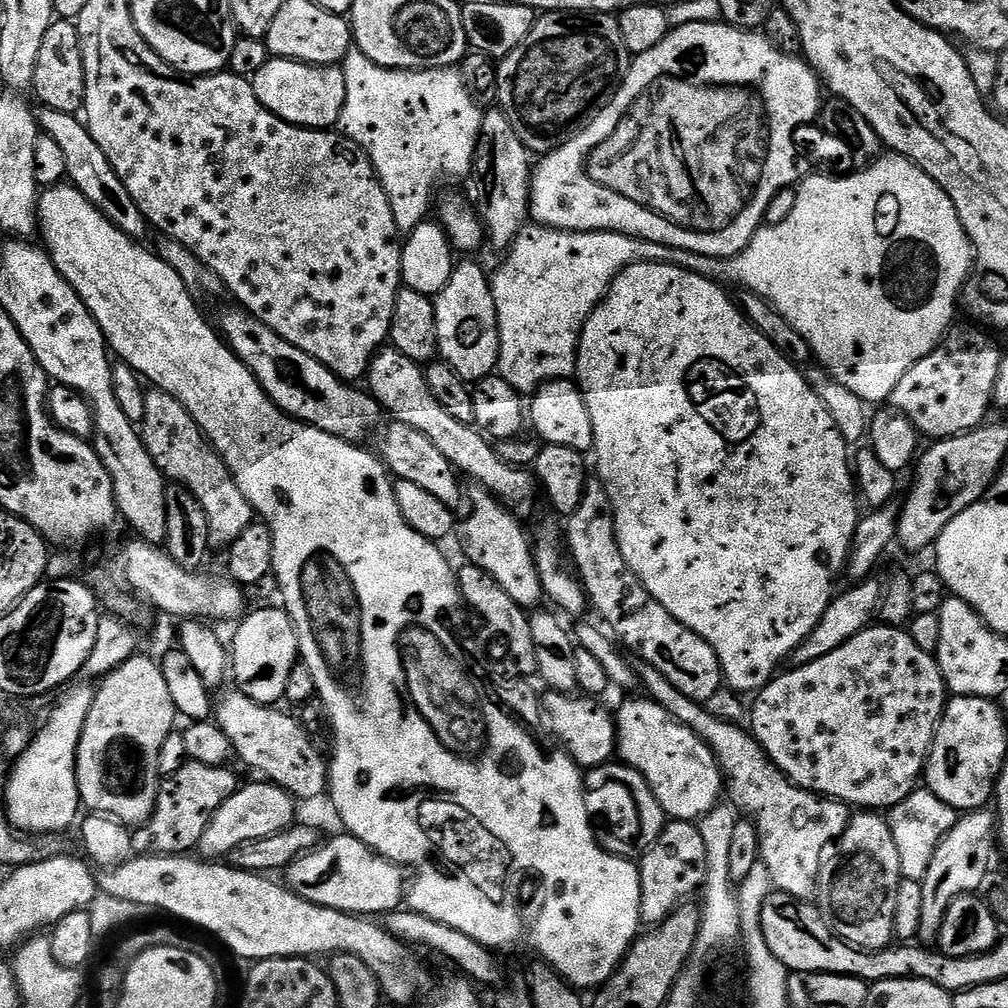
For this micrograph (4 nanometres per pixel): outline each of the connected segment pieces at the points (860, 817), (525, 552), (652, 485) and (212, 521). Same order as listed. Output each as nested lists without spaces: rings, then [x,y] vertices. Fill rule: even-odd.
[[[872,810],[861,811],[849,819],[848,828],[836,841],[834,851],[821,863],[818,885],[820,915],[840,939],[854,948],[876,953],[893,943],[894,902],[898,902],[901,879],[898,846],[894,846],[894,834],[890,834],[887,819]]]
[[[476,486],[472,492],[472,513],[468,516],[468,521],[464,524],[464,552],[467,563],[477,564],[482,570],[486,570],[486,574],[490,574],[494,578],[494,582],[498,582],[498,586],[502,586],[502,590],[506,590],[506,594],[510,594],[510,598],[514,598],[514,602],[525,610],[536,610],[541,607],[540,603],[545,603],[544,587],[540,581],[540,575],[536,569],[536,557],[534,555],[533,545],[528,544],[528,536],[524,533],[521,524],[508,510],[485,488]]]
[[[632,264],[629,268],[620,268],[616,273],[614,282],[608,287],[608,294],[600,301],[600,305],[586,318],[584,329],[580,331],[580,345],[576,351],[576,375],[575,383],[578,385],[580,393],[584,396],[586,410],[590,410],[590,422],[594,422],[594,457],[596,456],[595,475],[604,484],[606,494],[612,503],[612,521],[616,524],[616,537],[618,546],[622,550],[622,558],[630,566],[630,570],[642,582],[642,586],[650,593],[661,606],[663,606],[674,619],[682,622],[694,634],[698,634],[708,645],[716,651],[720,659],[720,670],[722,680],[732,692],[737,694],[755,694],[761,688],[765,688],[777,675],[780,663],[784,659],[791,657],[795,653],[808,635],[818,626],[822,614],[828,609],[828,604],[834,598],[832,587],[836,584],[836,579],[842,576],[848,562],[848,553],[852,550],[852,539],[856,534],[856,527],[860,525],[862,519],[861,501],[854,491],[854,468],[850,463],[850,445],[844,441],[838,426],[834,426],[834,418],[826,410],[822,398],[814,394],[814,390],[808,384],[808,380],[803,371],[797,365],[792,364],[786,357],[774,347],[774,345],[759,332],[745,317],[743,311],[715,284],[712,280],[707,280],[704,276],[699,276],[696,272],[691,272],[688,268],[679,268],[676,264]]]
[[[159,390],[145,391],[144,396],[142,435],[146,450],[150,450],[150,458],[154,458],[158,470],[169,481],[189,488],[194,498],[198,498],[202,510],[206,510],[209,549],[231,548],[238,534],[242,534],[242,530],[246,530],[246,526],[254,522],[252,504],[246,494],[238,490],[238,482],[234,482],[223,458],[208,443],[208,437],[200,431],[196,419],[188,413],[186,406],[182,406],[178,398]]]

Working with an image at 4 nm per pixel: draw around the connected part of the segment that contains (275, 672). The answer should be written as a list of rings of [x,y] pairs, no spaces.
[[[283,607],[260,608],[251,612],[235,625],[236,637],[232,644],[230,640],[230,672],[233,677],[236,675],[235,687],[246,694],[246,698],[276,706],[284,700],[290,670],[298,663],[296,631]]]

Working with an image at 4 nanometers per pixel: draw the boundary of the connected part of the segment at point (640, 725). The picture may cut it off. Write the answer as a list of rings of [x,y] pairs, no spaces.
[[[651,698],[643,699],[628,700],[620,709],[615,709],[619,759],[644,776],[665,817],[699,821],[721,803],[726,788],[724,773],[720,771],[710,746],[706,746],[704,740],[697,740],[694,730],[666,714],[666,710]]]

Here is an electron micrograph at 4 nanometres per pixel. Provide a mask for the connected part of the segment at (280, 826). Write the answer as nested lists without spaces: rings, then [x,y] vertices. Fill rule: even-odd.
[[[260,783],[264,784],[237,787],[236,793],[226,798],[226,802],[222,802],[222,806],[214,814],[214,818],[210,818],[198,845],[198,852],[201,852],[199,855],[205,861],[219,861],[227,857],[228,852],[242,842],[254,842],[254,838],[266,838],[270,834],[292,827],[297,819],[297,801],[286,789],[280,788],[277,784]]]

